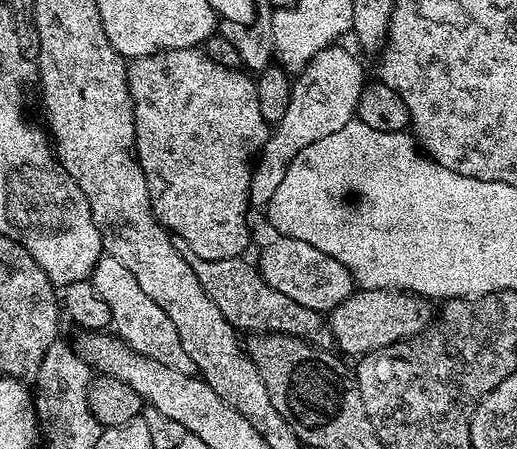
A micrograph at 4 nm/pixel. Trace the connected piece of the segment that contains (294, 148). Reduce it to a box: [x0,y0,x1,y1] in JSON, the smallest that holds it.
[249,47,365,209]

